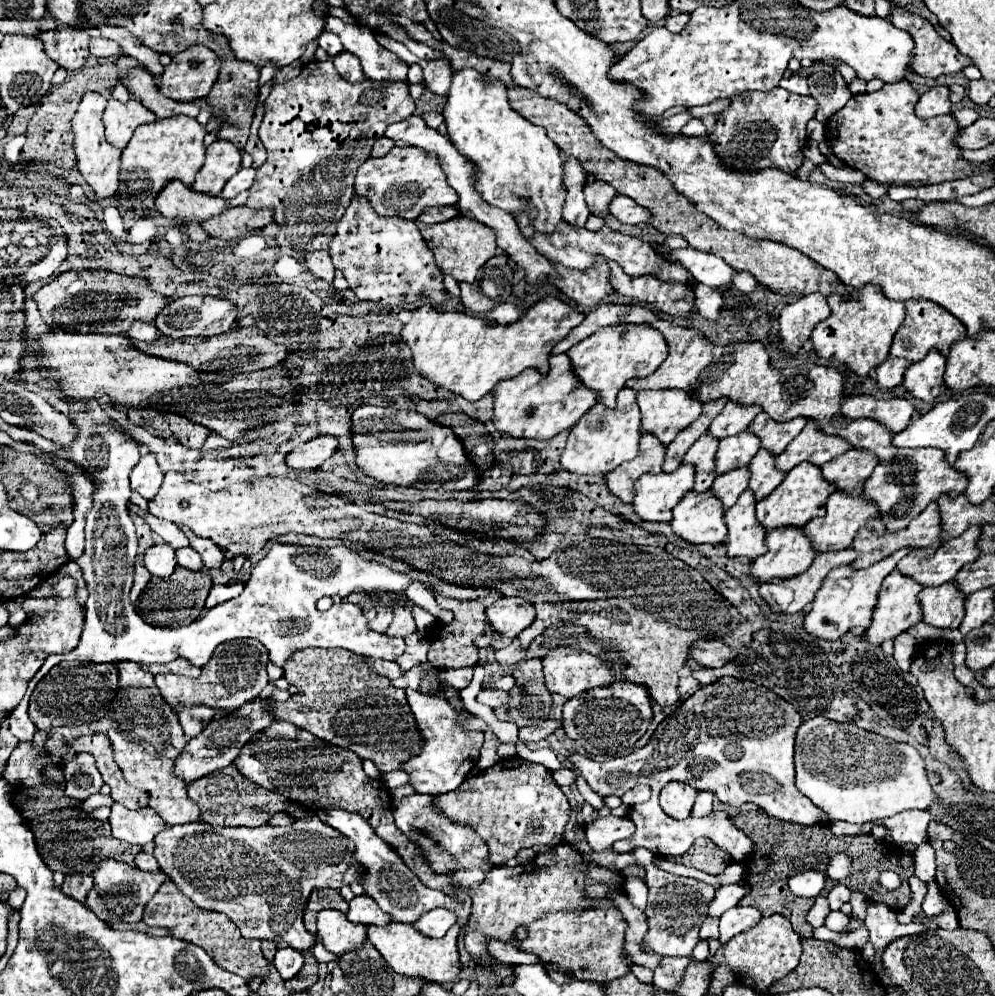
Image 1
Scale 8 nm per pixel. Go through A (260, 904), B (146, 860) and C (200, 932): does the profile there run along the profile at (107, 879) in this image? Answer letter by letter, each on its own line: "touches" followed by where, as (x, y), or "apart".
A: touches (164, 873)
B: touches (145, 870)
C: touches (151, 897)

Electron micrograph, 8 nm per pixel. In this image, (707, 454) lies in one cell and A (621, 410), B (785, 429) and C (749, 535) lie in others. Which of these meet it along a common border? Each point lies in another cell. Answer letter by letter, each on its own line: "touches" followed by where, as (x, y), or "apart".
A: apart
B: apart
C: apart

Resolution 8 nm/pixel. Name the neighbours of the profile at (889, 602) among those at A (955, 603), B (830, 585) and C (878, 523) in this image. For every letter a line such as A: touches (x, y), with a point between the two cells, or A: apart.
A: touches (920, 602)
B: touches (877, 600)
C: apart

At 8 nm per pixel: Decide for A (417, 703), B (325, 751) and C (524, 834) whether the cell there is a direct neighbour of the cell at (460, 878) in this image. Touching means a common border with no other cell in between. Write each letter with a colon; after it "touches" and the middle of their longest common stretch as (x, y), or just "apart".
A: touches (425, 793)
B: touches (421, 849)
C: touches (465, 826)

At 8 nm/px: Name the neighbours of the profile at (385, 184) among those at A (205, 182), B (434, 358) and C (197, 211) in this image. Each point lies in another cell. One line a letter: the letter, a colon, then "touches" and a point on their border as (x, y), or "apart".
A: apart
B: apart
C: apart

